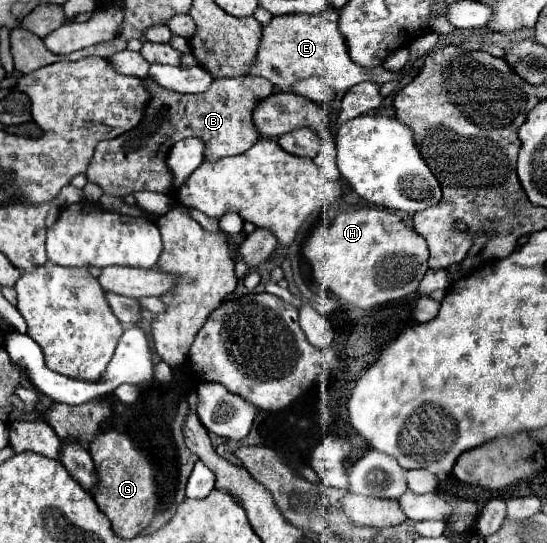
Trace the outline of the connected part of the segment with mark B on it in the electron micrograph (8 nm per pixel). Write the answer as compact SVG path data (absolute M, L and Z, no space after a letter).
M243 75L216 78L205 93L197 95L167 91L157 83L153 83L149 91L153 97L147 105L143 121L133 131L117 139L101 141L95 147L87 177L109 195L125 197L141 189L165 193L171 185L165 157L171 145L179 139L201 139L205 143L205 161L217 161L221 157L245 153L257 141L257 131L251 123L251 109L255 109L255 105L265 99L265 95L273 93L273 85L261 77Z

